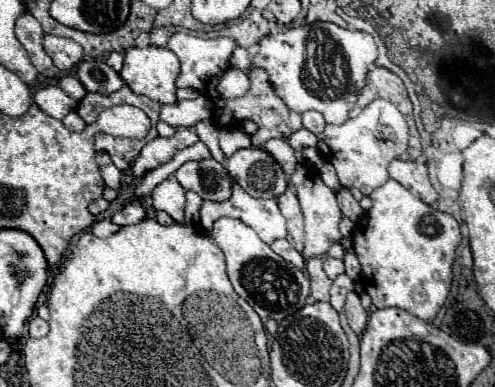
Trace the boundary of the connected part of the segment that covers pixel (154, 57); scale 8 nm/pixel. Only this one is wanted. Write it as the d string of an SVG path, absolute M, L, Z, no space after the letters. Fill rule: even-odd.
M148 45L144 49L140 47L132 47L126 51L124 55L124 67L120 71L120 77L126 81L126 85L138 93L138 95L146 95L154 101L158 101L160 105L172 105L176 103L176 79L180 75L180 63L178 63L178 57L166 49L166 47L154 47L154 45Z

